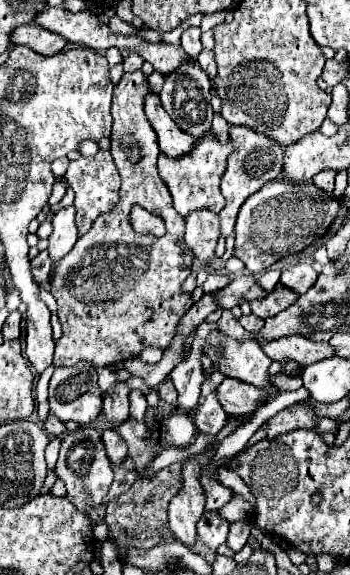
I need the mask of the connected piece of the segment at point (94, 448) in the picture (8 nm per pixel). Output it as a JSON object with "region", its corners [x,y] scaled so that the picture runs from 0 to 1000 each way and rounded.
{"region":[[[237,741],[220,751],[191,751],[180,758],[157,824],[163,824],[169,835],[180,835],[180,842],[191,849],[186,866],[226,890],[243,890],[243,897],[260,908],[260,918],[271,918],[283,908],[294,908],[294,901],[300,901],[294,866],[306,863],[311,845],[323,838],[323,821],[317,821],[317,803],[311,803],[311,797],[300,790],[300,779],[289,772],[289,755],[277,748]]]}

